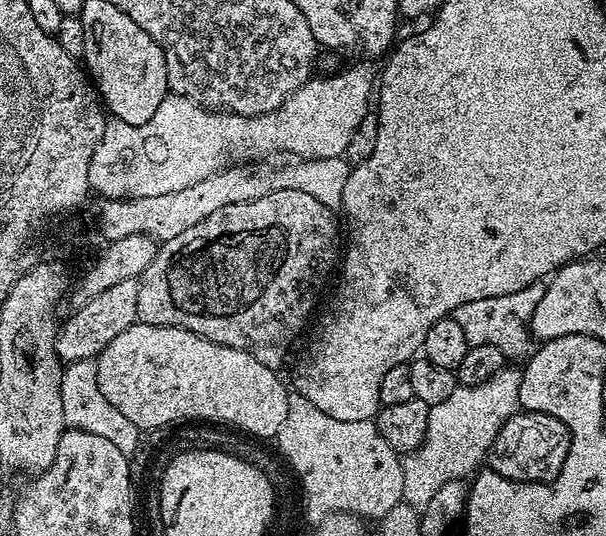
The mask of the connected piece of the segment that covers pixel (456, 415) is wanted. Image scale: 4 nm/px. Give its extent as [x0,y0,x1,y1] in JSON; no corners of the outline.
[402,365,522,511]

